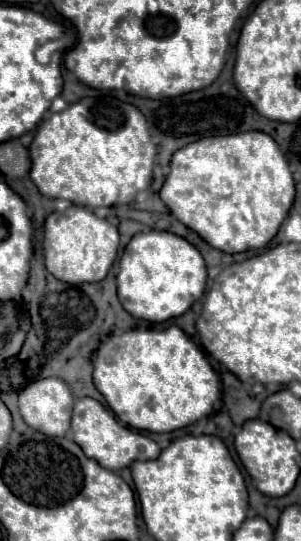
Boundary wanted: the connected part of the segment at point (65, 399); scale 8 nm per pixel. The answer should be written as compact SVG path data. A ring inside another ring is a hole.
M57 377L33 381L19 393L19 411L29 427L45 435L67 435L73 411L73 393Z

